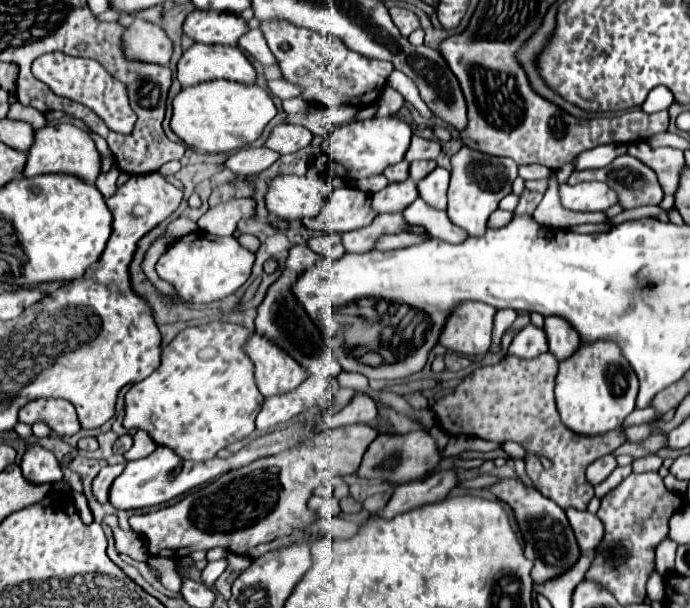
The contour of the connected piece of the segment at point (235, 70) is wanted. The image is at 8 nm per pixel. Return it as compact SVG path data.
M192 44L182 54L178 62L178 82L182 88L220 78L242 84L256 84L258 74L240 48L220 44Z

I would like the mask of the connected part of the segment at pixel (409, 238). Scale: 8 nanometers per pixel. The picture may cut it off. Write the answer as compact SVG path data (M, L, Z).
M384 234L376 240L376 246L374 250L380 250L380 252L386 252L386 250L396 250L396 248L402 248L402 246L410 246L410 244L418 244L422 240L426 240L428 234L422 234L422 236L416 236L416 234Z

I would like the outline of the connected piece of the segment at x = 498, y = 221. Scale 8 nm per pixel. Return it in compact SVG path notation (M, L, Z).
M494 210L492 214L490 214L490 220L488 220L488 224L492 224L494 228L500 228L500 226L504 226L504 224L508 224L512 220L512 212L506 212L506 210Z

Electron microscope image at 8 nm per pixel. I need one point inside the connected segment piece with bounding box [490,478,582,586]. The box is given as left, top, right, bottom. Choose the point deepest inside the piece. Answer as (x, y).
(550, 544)

